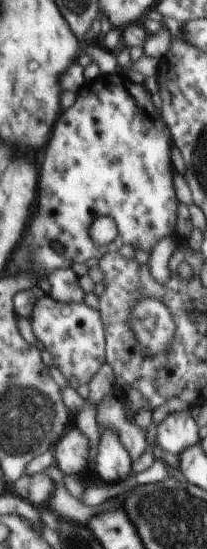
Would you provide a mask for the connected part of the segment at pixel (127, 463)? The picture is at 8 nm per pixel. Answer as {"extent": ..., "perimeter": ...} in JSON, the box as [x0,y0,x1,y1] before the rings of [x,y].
{"extent":[95,427,133,484],"perimeter":[[[101,427],[99,433],[100,440],[95,459],[97,477],[103,479],[102,484],[117,484],[133,474],[132,461],[115,429]]]}

